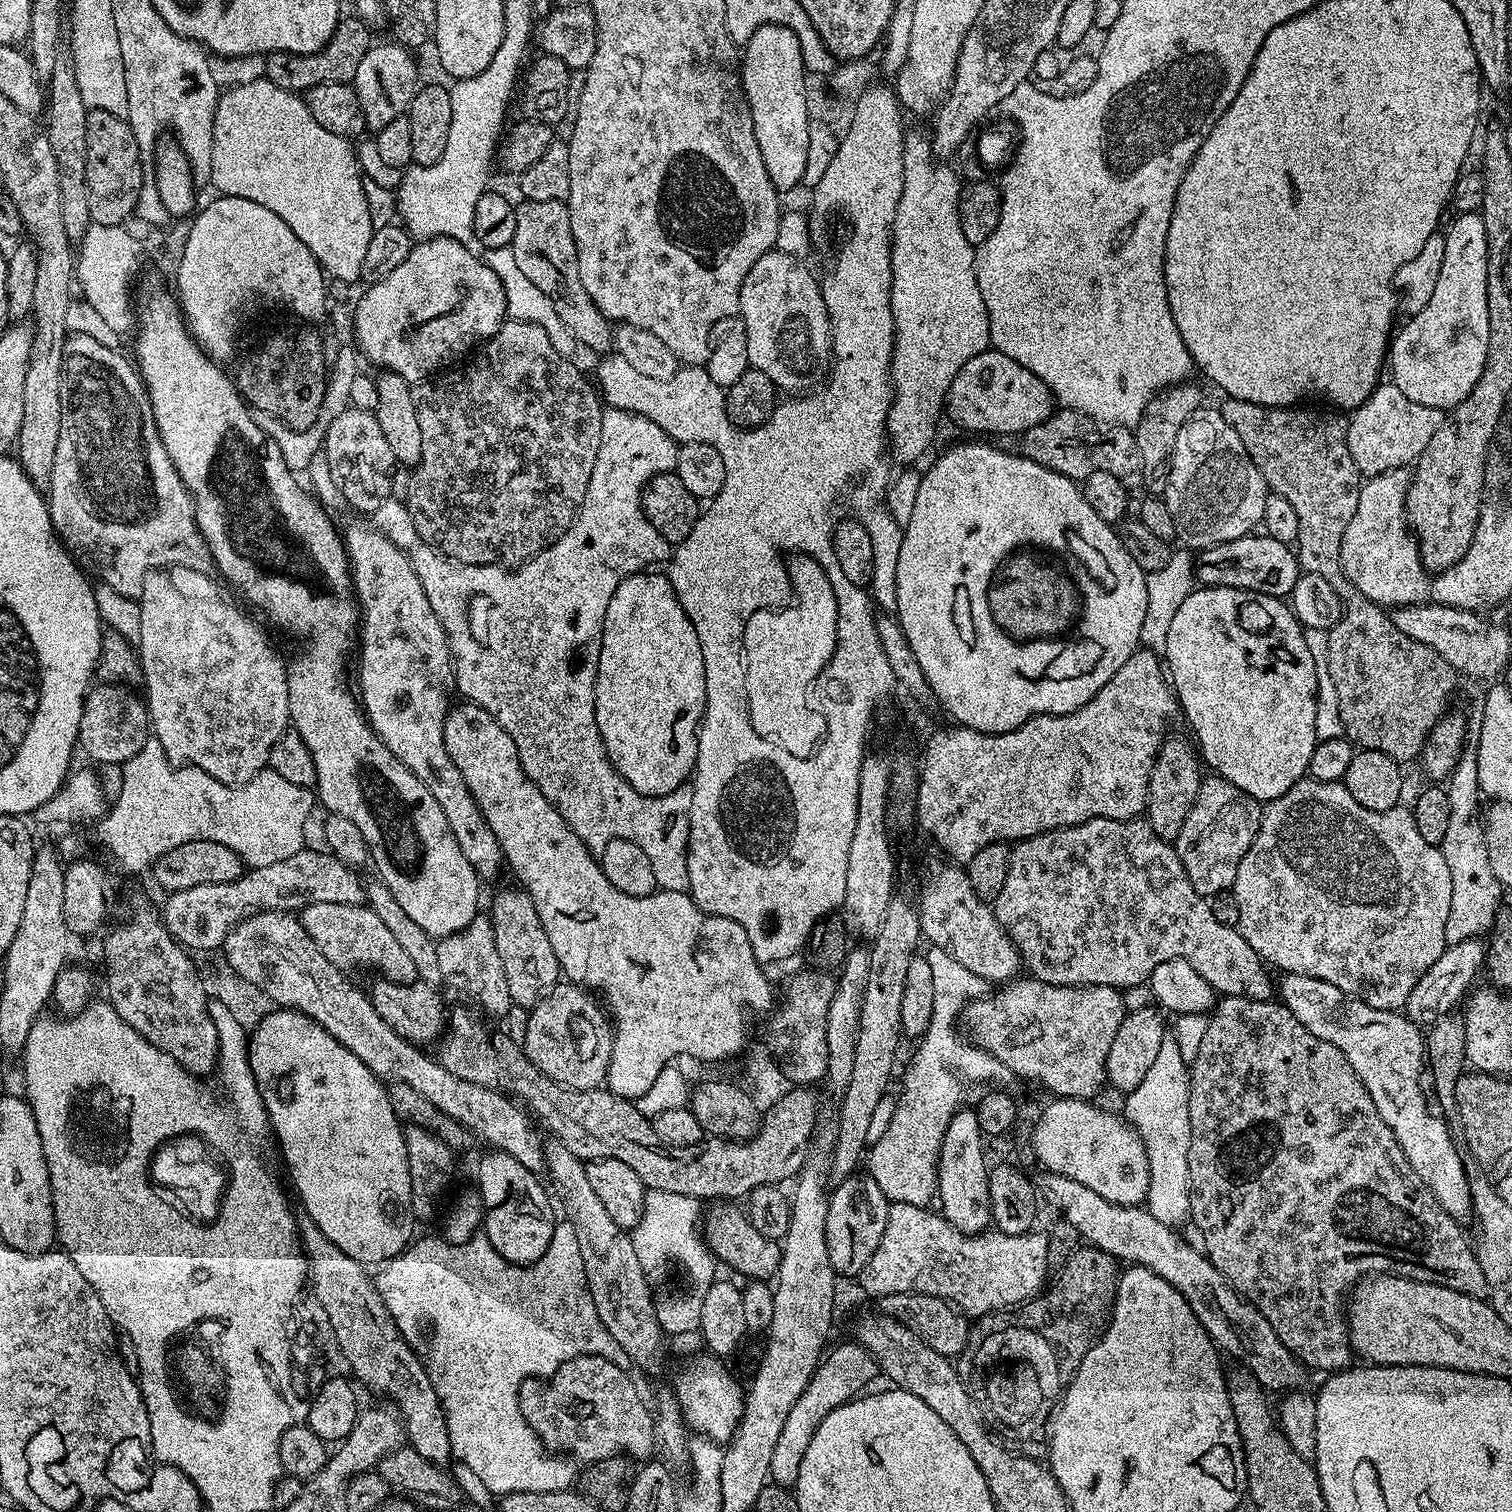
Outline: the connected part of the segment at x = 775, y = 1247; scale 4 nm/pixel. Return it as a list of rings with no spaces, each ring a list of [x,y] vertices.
[[[716,1202],[707,1209],[702,1220],[703,1241],[707,1249],[722,1265],[741,1272],[752,1282],[768,1282],[775,1277],[780,1270],[780,1249],[781,1245],[770,1238],[762,1238],[758,1230],[749,1222],[743,1211],[736,1209],[737,1205],[732,1202]]]

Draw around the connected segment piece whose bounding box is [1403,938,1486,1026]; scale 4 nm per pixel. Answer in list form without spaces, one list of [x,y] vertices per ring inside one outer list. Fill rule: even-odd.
[[[1473,938],[1457,944],[1448,944],[1442,958],[1438,958],[1438,962],[1434,962],[1434,966],[1430,966],[1430,970],[1422,974],[1418,986],[1410,990],[1410,998],[1403,1007],[1408,1019],[1418,1026],[1431,1026],[1435,1020],[1449,1015],[1455,1009],[1452,1007],[1456,1003],[1459,1005],[1469,995],[1470,989],[1477,983],[1476,975],[1479,974],[1480,968],[1482,972],[1485,964],[1486,944],[1483,939]]]

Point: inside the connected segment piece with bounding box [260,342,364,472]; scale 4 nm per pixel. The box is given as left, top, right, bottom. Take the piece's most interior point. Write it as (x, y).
(298, 446)

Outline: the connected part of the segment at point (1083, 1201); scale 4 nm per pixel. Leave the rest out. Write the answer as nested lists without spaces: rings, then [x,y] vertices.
[[[1047,1170],[1041,1173],[1034,1180],[1039,1195],[1043,1199],[1045,1196],[1058,1211],[1064,1212],[1065,1222],[1078,1235],[1085,1236],[1089,1245],[1100,1248],[1118,1262],[1148,1268],[1158,1274],[1158,1278],[1166,1278],[1166,1282],[1170,1282],[1170,1286],[1174,1286],[1174,1290],[1178,1290],[1178,1294],[1182,1294],[1182,1298],[1190,1302],[1190,1310],[1198,1314],[1198,1322],[1202,1322],[1217,1349],[1225,1357],[1233,1356],[1234,1359],[1241,1360],[1244,1363],[1241,1365],[1251,1372],[1265,1392],[1283,1394],[1305,1387],[1304,1365],[1292,1355],[1282,1338],[1274,1334],[1274,1326],[1270,1326],[1270,1322],[1262,1318],[1262,1314],[1251,1302],[1235,1292],[1227,1278],[1209,1262],[1199,1247],[1191,1248],[1184,1244],[1173,1225],[1158,1222],[1158,1218],[1154,1218],[1147,1207],[1127,1208],[1121,1204],[1106,1202],[1102,1194],[1094,1194],[1094,1190],[1082,1186],[1082,1182],[1074,1182],[1074,1178],[1066,1178]]]

